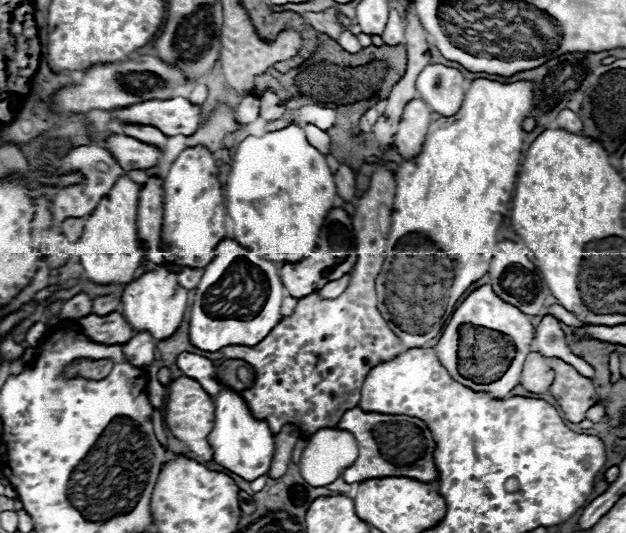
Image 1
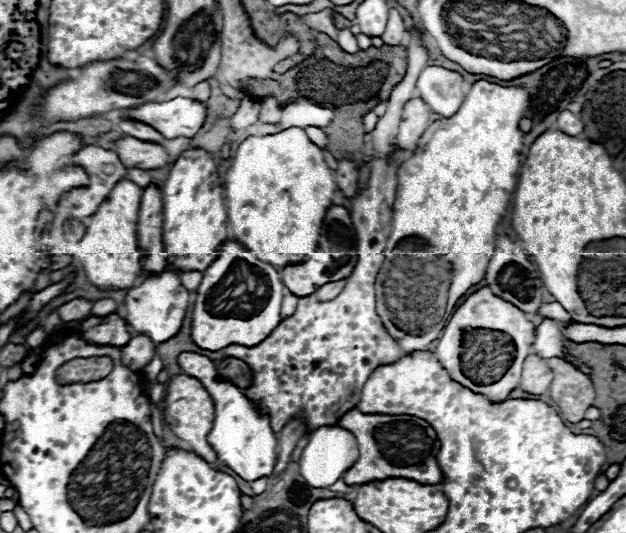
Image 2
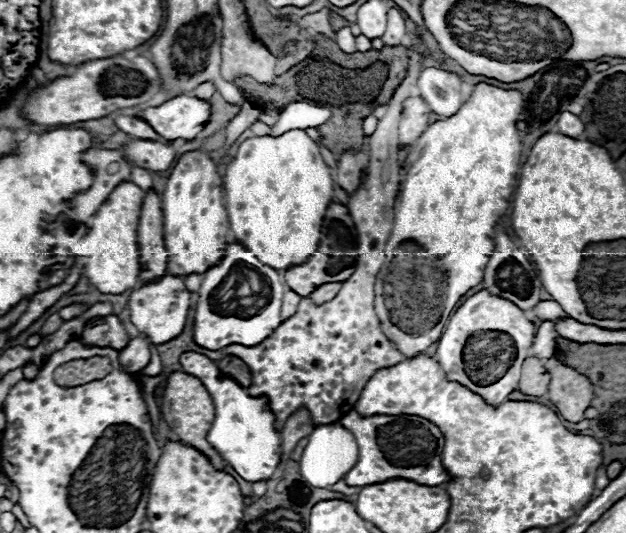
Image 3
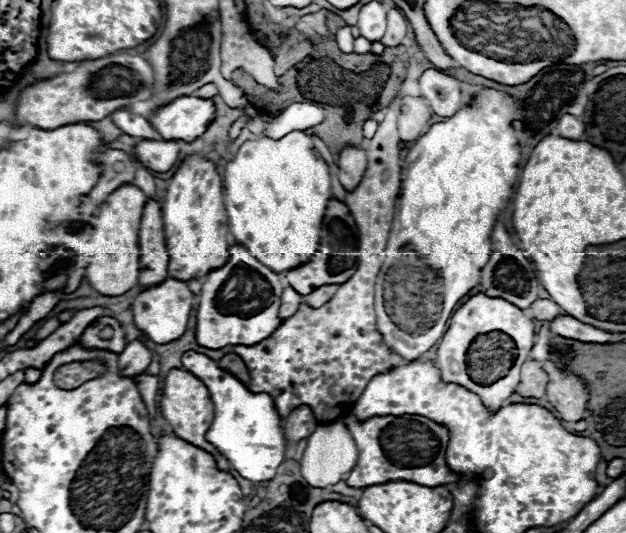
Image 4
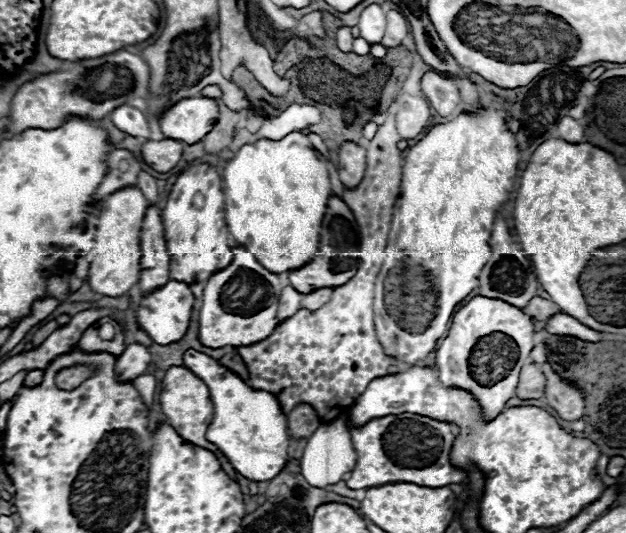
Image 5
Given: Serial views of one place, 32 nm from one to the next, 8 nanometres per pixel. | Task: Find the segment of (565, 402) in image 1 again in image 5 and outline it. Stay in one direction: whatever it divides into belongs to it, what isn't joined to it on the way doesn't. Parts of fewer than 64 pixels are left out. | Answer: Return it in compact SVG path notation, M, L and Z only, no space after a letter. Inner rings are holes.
M546 364L544 366L544 376L546 376L546 388L544 388L544 398L546 402L556 410L558 418L562 420L578 420L584 416L584 398L580 390L564 380L558 378L558 374Z

